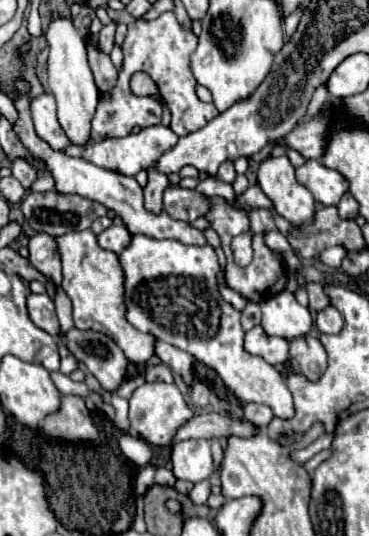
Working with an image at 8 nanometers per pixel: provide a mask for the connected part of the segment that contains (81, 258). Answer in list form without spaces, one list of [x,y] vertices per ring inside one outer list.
[[[92,230],[70,232],[56,236],[58,252],[62,258],[62,290],[72,300],[74,326],[80,330],[102,332],[112,338],[126,358],[134,364],[146,364],[154,354],[154,336],[138,332],[124,318],[124,274],[120,270],[118,256],[108,250],[100,250],[96,244],[96,234]]]

